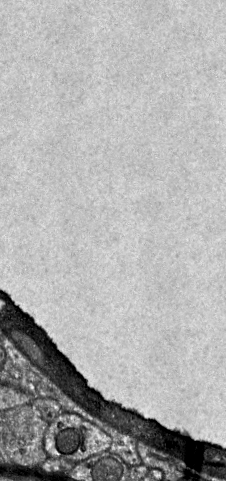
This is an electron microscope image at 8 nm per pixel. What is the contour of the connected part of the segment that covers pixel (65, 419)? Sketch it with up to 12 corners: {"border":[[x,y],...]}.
{"border":[[62,411],[45,432],[50,458],[74,463],[108,451],[111,437]]}

